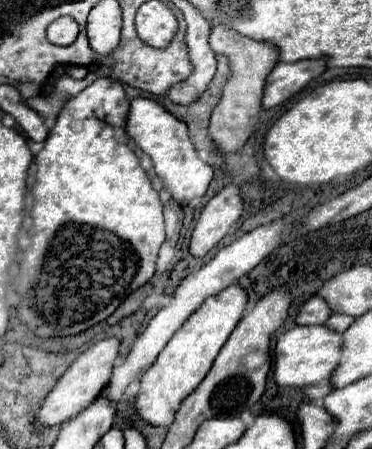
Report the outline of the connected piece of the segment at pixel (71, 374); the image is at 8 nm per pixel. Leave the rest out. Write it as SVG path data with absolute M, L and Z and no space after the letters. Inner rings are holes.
M106 338L106 340L100 340L94 346L90 346L88 350L84 350L68 366L68 370L54 384L54 388L48 392L42 406L34 412L34 426L36 428L50 428L50 426L64 424L70 418L74 418L76 414L80 414L86 406L90 406L98 398L100 390L108 384L108 378L112 376L112 364L114 364L114 358L118 356L118 348L120 348L120 342L116 338Z

